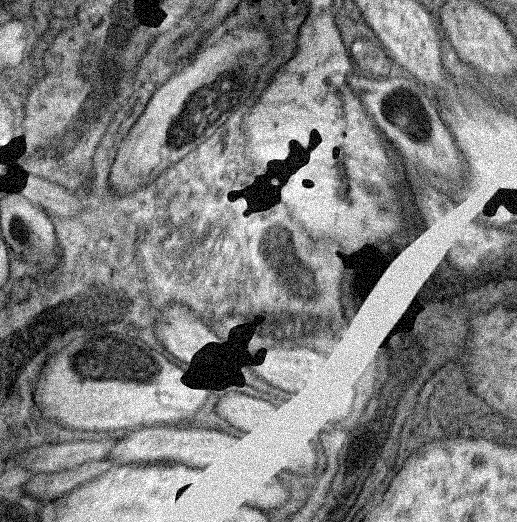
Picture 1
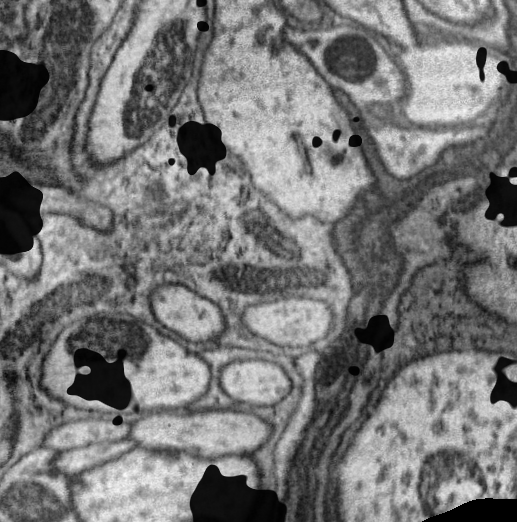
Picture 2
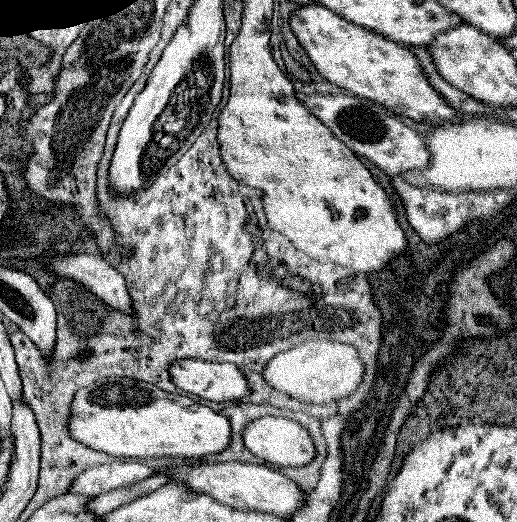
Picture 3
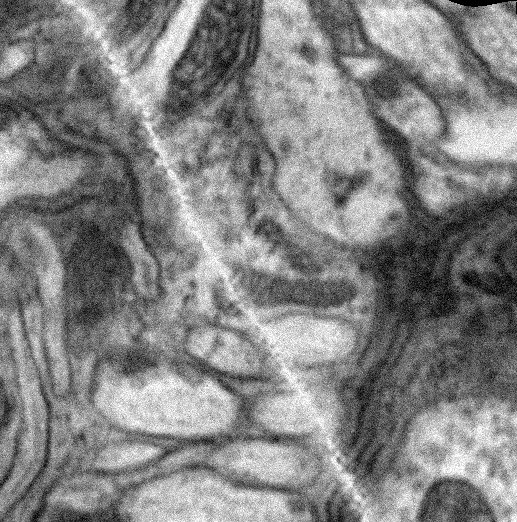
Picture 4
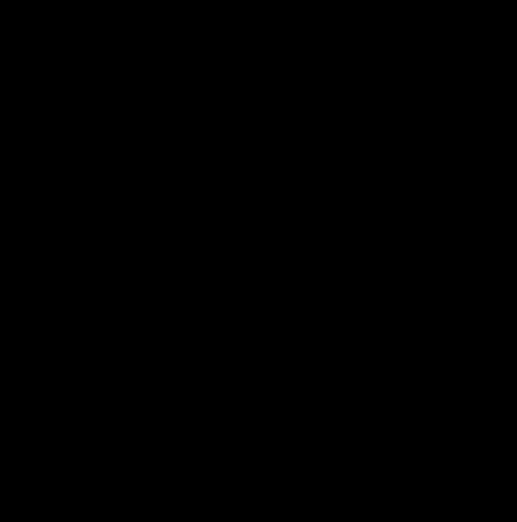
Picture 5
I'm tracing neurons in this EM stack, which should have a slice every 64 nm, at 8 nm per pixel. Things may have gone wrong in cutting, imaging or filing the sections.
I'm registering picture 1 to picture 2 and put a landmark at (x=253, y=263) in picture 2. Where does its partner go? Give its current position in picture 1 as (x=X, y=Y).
(x=271, y=303)

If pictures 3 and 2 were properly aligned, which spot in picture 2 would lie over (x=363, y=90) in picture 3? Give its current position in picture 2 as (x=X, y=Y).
(x=359, y=21)

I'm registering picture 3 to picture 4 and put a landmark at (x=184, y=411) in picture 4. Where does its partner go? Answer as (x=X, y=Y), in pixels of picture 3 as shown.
(x=178, y=435)

